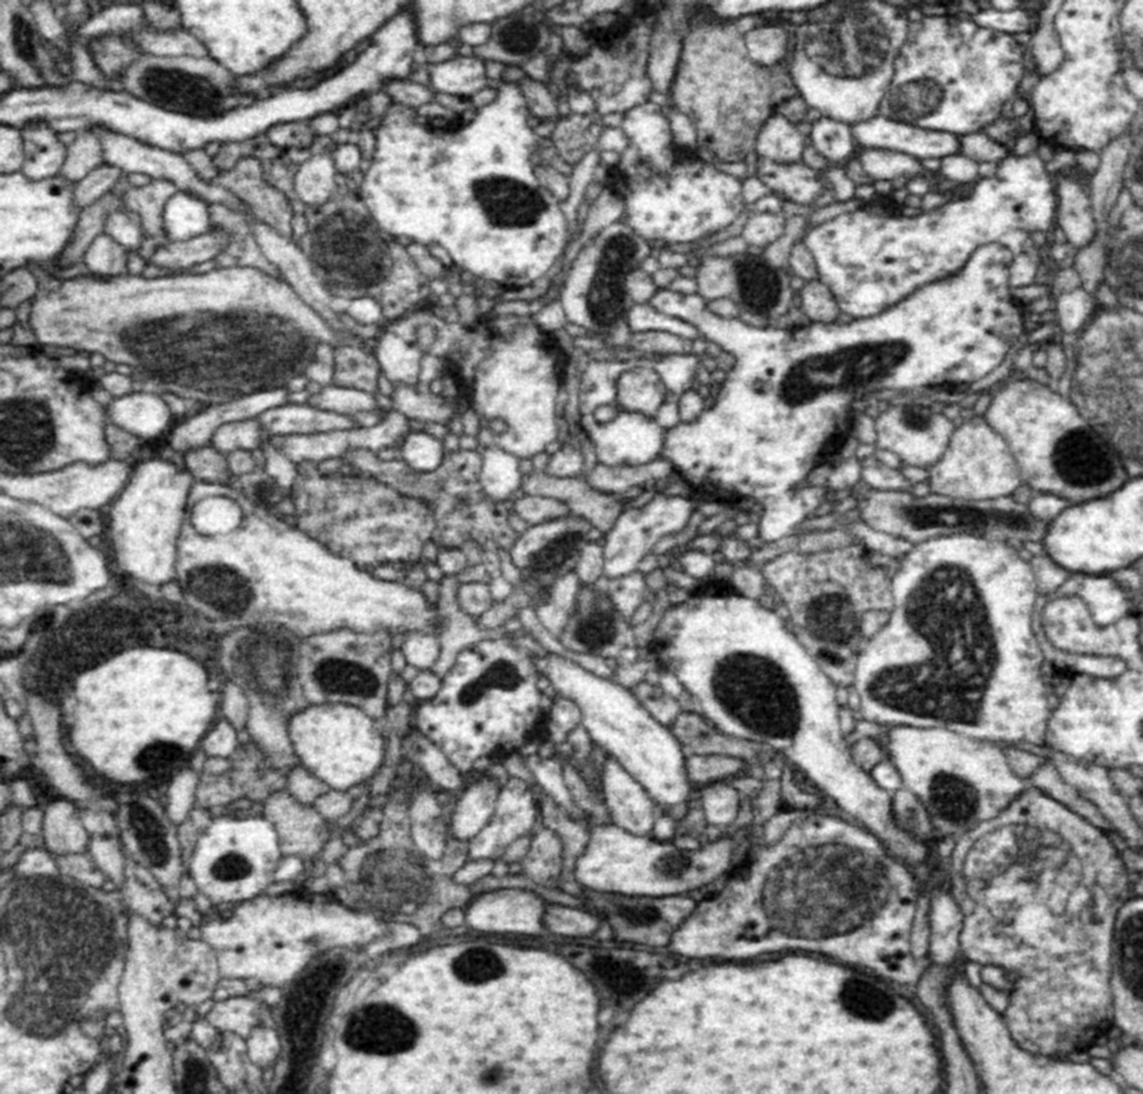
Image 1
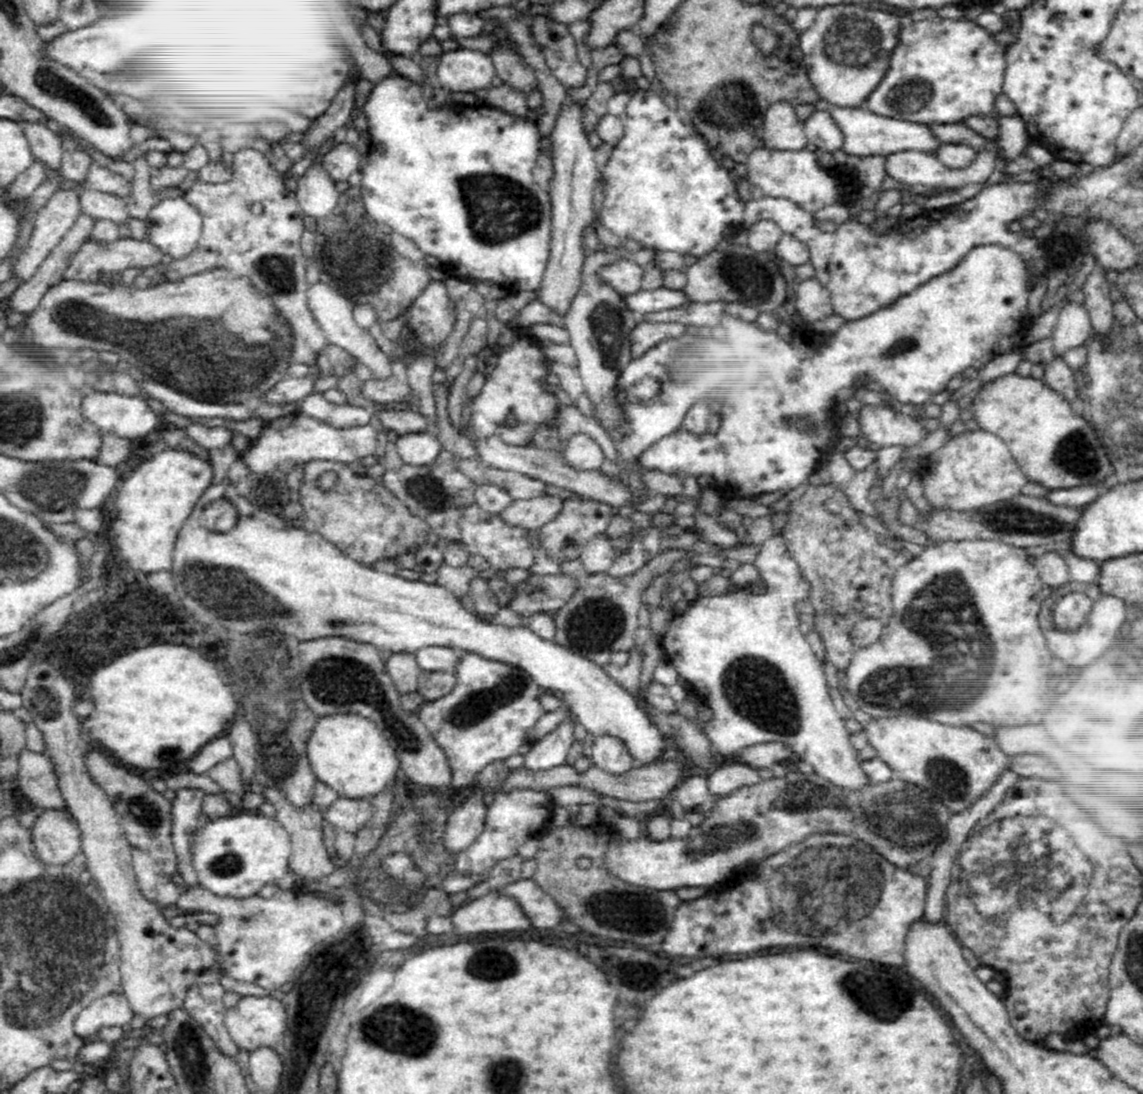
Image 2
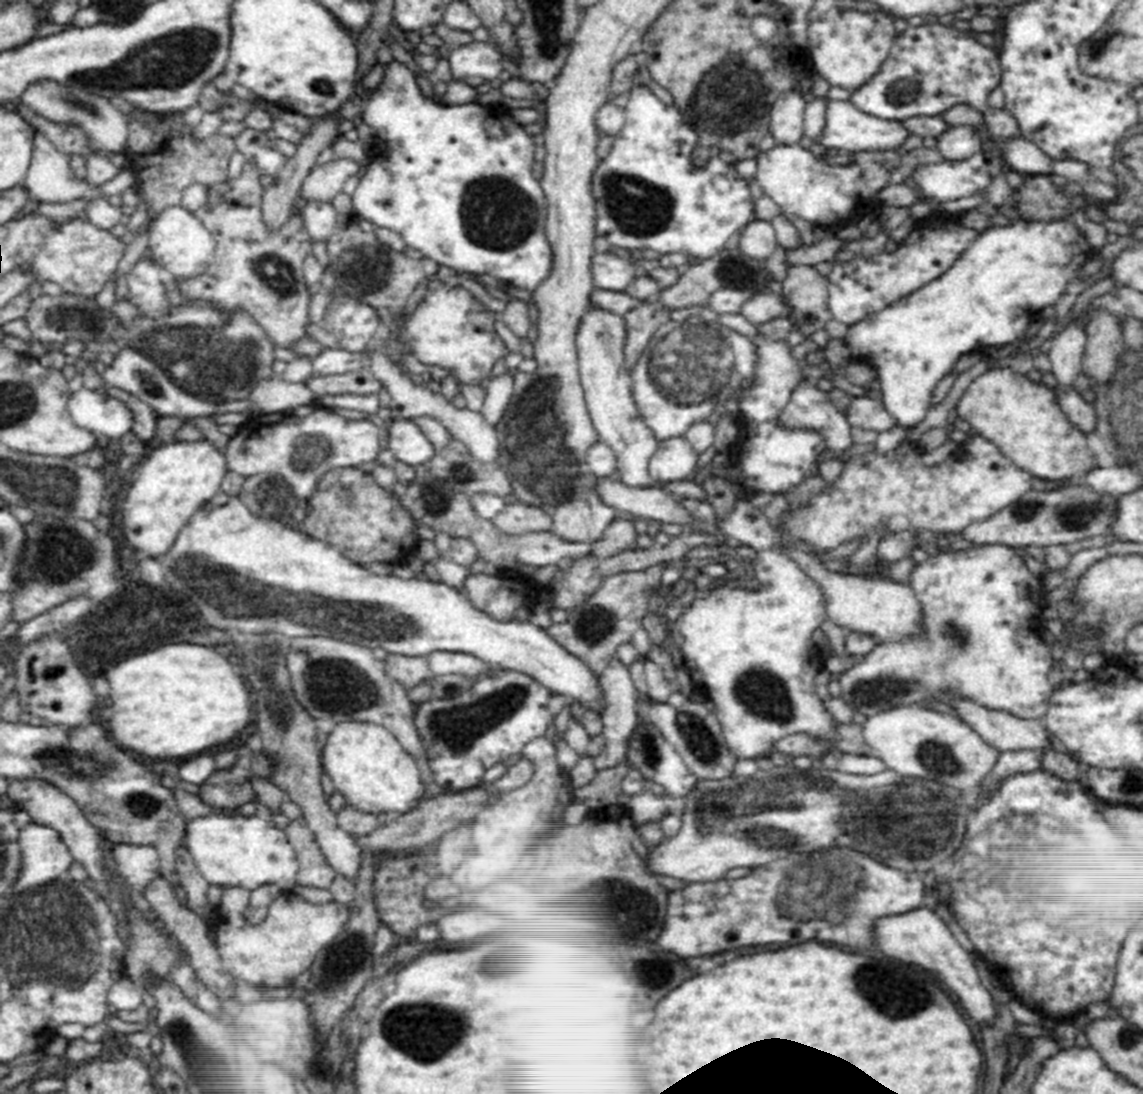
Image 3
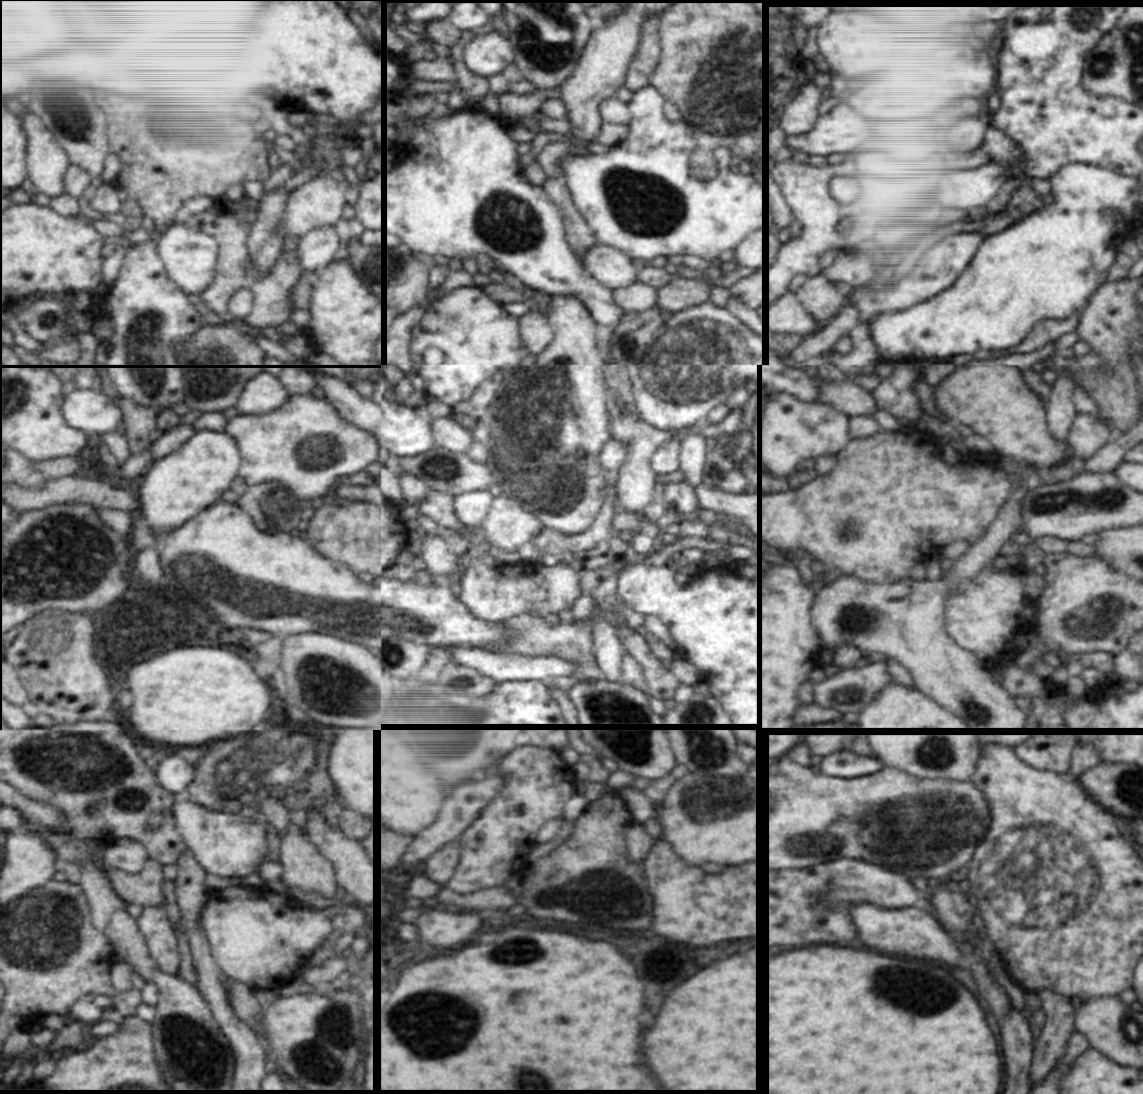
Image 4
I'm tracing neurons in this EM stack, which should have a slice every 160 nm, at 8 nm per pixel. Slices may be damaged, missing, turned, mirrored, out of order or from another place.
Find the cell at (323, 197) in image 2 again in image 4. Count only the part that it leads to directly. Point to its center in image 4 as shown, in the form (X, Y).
(315, 251)

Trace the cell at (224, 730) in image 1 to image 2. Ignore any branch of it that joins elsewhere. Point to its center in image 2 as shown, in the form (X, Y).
(214, 753)

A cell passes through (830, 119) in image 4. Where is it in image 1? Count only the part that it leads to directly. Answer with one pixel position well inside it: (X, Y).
(878, 133)

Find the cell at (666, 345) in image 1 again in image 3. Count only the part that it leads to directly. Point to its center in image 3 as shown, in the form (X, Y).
(641, 325)

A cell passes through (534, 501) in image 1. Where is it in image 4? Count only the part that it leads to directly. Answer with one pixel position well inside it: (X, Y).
(508, 526)

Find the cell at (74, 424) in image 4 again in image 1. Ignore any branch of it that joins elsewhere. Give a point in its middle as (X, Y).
(146, 415)

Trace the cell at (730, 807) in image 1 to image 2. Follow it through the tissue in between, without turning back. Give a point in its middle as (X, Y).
(726, 780)

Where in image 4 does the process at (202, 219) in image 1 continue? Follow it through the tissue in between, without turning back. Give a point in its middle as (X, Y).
(191, 257)

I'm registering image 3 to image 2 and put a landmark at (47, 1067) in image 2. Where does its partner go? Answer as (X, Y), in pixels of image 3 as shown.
(47, 1067)

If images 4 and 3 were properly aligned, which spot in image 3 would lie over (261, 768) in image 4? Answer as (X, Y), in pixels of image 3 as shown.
(269, 773)

